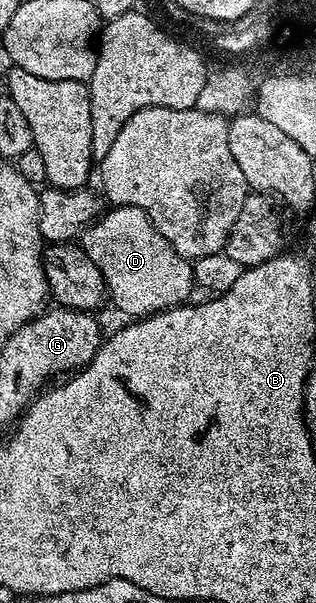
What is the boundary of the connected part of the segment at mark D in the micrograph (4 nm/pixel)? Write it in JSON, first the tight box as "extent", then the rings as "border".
{"extent":[78,206,194,318],"border":[[[112,206],[78,237],[78,243],[94,266],[102,270],[107,299],[128,318],[143,318],[165,308],[177,308],[194,292],[192,261],[187,260],[138,210],[138,206]]]}

